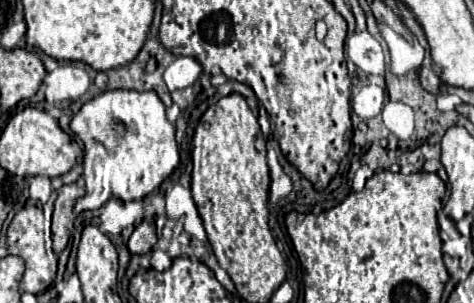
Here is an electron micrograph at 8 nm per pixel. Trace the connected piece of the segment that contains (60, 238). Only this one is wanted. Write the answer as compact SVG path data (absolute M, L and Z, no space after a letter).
M83 182L67 184L58 191L51 223L53 252L59 254L69 244L71 232L74 228L73 207L75 206L75 200L85 196L85 194L86 190L83 187Z

